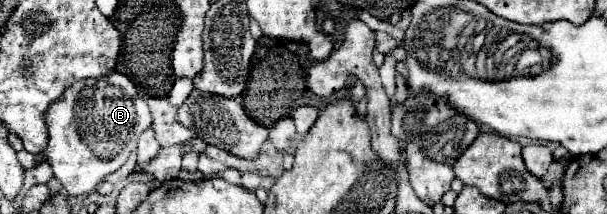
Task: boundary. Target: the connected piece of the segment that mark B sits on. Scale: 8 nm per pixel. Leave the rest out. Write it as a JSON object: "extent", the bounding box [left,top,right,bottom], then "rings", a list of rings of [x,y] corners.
{"extent":[41,71,151,195],"rings":[[[113,71],[99,79],[83,79],[65,89],[65,95],[45,113],[49,143],[41,161],[49,163],[55,177],[69,195],[87,195],[109,173],[117,171],[137,147],[141,133],[151,125],[147,103],[139,97],[135,85]]]}

